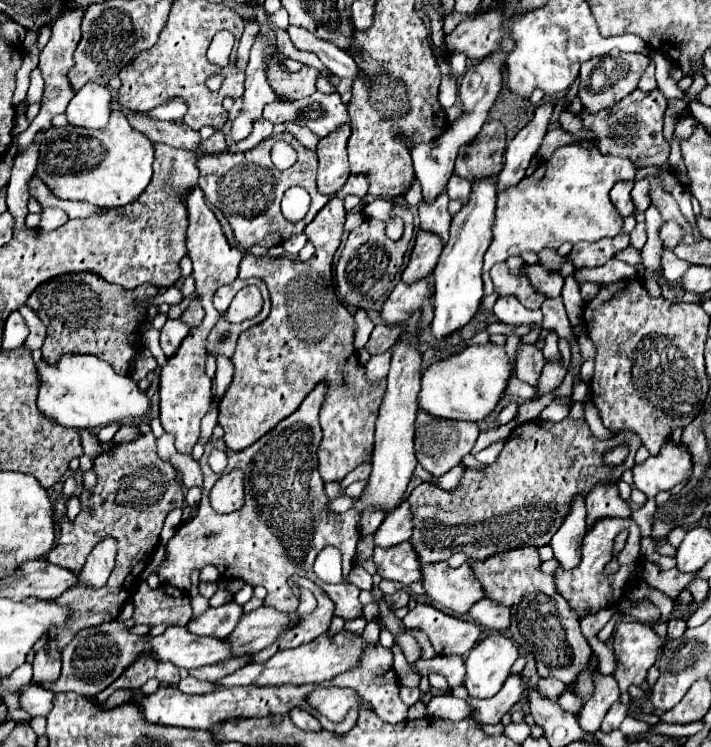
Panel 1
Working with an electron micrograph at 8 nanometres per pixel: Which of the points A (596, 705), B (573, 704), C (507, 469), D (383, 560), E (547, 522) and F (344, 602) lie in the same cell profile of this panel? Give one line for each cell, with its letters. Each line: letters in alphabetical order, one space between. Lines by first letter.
A
B
C E
D
F

